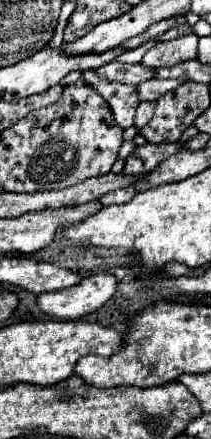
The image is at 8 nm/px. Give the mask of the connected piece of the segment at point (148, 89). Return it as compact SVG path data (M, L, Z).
M151 79L151 81L145 81L143 85L139 85L139 97L141 97L141 101L155 101L185 81L187 79Z

